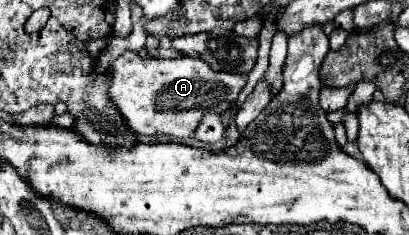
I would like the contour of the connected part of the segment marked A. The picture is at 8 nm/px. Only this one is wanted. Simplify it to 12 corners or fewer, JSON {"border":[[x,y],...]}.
{"border":[[124,52],[108,98],[130,132],[188,138],[246,74]]}

